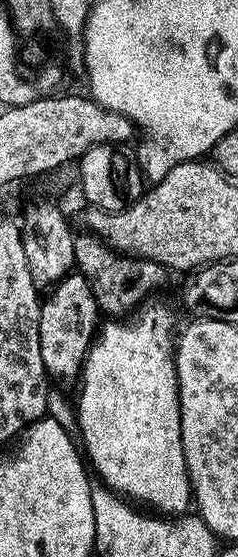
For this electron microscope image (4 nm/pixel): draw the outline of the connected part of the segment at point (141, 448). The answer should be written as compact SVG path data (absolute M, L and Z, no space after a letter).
M152 299L147 302L131 319L108 319L99 326L92 342L88 356L84 358L82 376L79 378L80 398L75 398L77 423L80 425L80 438L83 452L90 462L91 468L96 468L95 476L116 494L123 495L133 502L149 501L153 510L164 515L179 515L189 512L190 502L193 500L192 485L188 482L188 468L182 451L182 427L180 426L180 385L176 382L176 350L174 348L174 334L177 332L176 317L172 309L162 302Z

